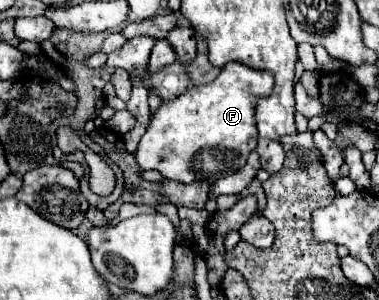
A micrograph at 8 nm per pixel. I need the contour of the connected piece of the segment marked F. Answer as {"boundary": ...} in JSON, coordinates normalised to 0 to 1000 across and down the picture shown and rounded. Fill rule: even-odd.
{"boundary":[[[599,210],[578,257],[546,283],[509,283],[478,323],[446,343],[425,343],[425,363],[393,410],[388,443],[372,457],[367,497],[356,510],[361,543],[377,570],[420,570],[435,597],[504,610],[546,597],[562,610],[573,590],[599,590],[631,570],[657,510],[678,490],[678,423],[673,423],[673,357],[689,323],[720,303],[720,250],[710,237],[678,237],[641,210]]]}

